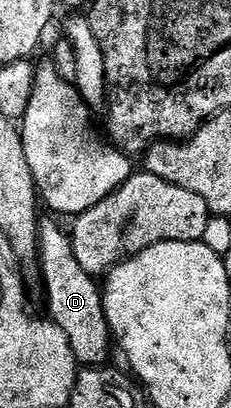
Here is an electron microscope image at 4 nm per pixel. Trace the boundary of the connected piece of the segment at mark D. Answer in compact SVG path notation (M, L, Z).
M42 221L39 235L39 267L45 280L46 296L49 300L48 317L53 319L67 336L71 352L82 367L104 366L110 360L109 353L115 350L115 339L105 311L102 287L94 275L88 274L79 264L73 251L72 237L57 222Z

